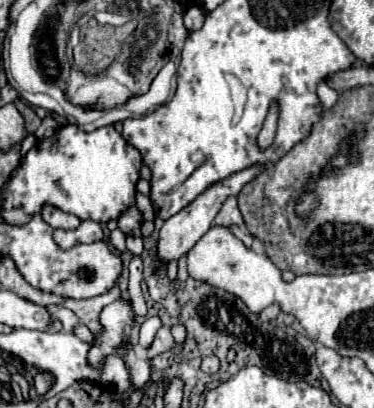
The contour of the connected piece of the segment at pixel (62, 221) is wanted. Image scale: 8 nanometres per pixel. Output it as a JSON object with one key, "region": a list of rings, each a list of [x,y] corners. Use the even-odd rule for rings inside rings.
{"region":[[[43,207],[43,213],[41,217],[53,227],[53,229],[77,229],[81,219],[71,215],[71,213],[65,213],[61,209],[55,209],[55,207]]]}

